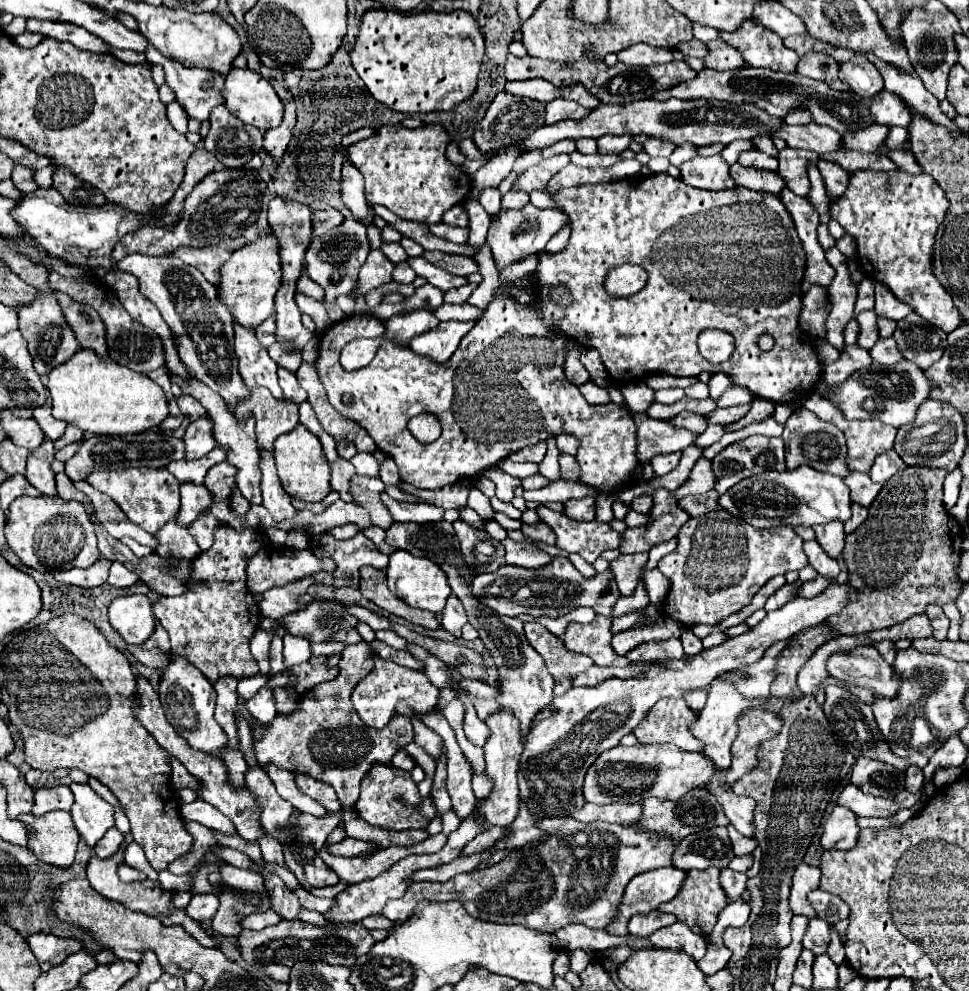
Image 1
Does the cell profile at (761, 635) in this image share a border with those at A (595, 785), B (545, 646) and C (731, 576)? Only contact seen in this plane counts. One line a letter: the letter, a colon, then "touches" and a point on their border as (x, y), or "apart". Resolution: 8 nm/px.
A: touches (589, 767)
B: touches (563, 693)
C: apart

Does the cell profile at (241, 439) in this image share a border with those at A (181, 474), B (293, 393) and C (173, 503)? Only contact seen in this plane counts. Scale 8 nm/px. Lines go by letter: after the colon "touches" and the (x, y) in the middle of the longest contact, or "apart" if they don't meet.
A: touches (226, 450)
B: apart
C: apart

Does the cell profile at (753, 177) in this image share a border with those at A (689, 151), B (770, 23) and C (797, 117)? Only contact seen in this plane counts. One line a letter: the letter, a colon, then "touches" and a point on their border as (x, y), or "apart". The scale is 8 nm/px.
A: apart
B: apart
C: apart

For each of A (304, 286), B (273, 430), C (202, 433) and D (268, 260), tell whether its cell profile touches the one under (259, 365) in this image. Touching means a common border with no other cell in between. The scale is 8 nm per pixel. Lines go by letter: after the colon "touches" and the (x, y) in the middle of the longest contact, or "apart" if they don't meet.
A: apart
B: touches (267, 389)
C: apart
D: touches (243, 325)

